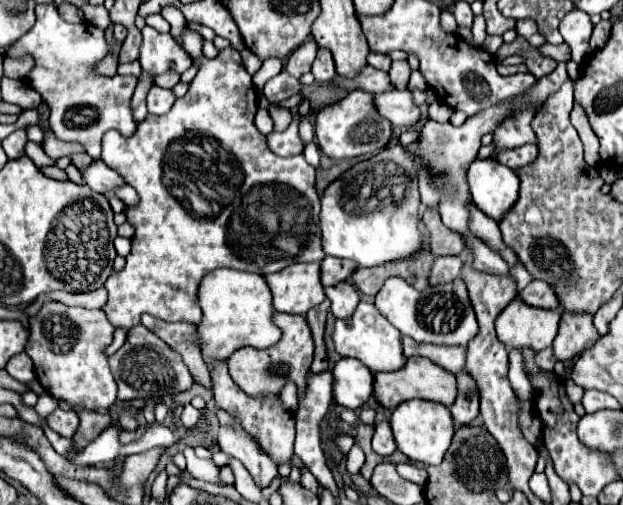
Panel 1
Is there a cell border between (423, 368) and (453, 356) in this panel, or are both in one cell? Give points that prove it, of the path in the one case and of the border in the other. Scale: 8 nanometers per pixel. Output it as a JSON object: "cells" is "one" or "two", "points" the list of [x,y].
{"cells":"two","points":[[407,358],[416,356],[426,357],[431,359],[433,363],[436,363],[437,365],[444,367],[447,371],[456,374]]}

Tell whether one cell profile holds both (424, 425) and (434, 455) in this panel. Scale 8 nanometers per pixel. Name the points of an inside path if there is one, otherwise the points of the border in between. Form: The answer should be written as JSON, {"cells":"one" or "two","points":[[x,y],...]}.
{"cells":"one","points":[[433,452]]}

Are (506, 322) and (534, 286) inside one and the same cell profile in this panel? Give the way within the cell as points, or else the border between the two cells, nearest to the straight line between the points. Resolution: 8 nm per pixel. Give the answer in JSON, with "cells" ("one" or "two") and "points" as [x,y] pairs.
{"cells":"two","points":[[516,298],[519,298],[520,302],[526,303],[529,307],[536,307],[540,310],[551,310],[556,312],[559,311]]}

